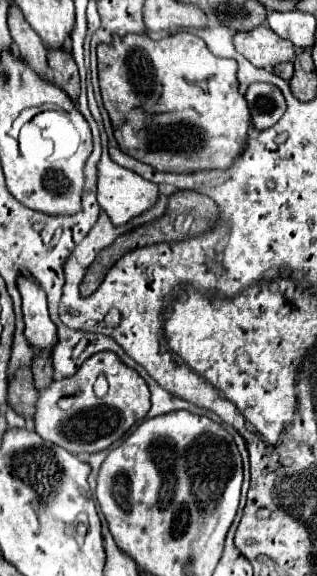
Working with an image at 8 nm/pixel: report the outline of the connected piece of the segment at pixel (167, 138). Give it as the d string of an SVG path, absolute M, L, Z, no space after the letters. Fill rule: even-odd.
M177 32L161 40L151 40L147 34L117 36L111 44L97 46L97 62L103 106L109 112L115 140L125 154L159 172L197 172L229 168L233 158L243 150L245 144L239 144L239 140L245 140L249 130L249 108L237 90L237 64L235 60L213 56L195 34ZM213 78L223 80L223 90L207 90Z

